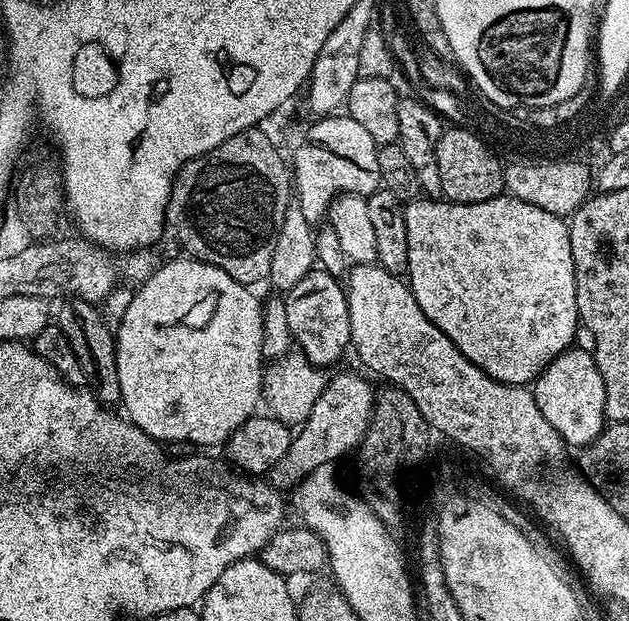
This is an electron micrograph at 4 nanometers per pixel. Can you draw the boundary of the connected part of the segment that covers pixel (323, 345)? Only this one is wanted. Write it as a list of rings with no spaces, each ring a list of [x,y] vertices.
[[[312,268],[294,287],[284,295],[283,301],[286,306],[287,324],[292,330],[292,341],[296,349],[304,354],[305,359],[312,366],[329,368],[332,362],[337,361],[344,350],[350,349],[349,341],[349,313],[347,312],[347,300],[345,299],[344,285],[338,279],[332,278],[322,268]]]

